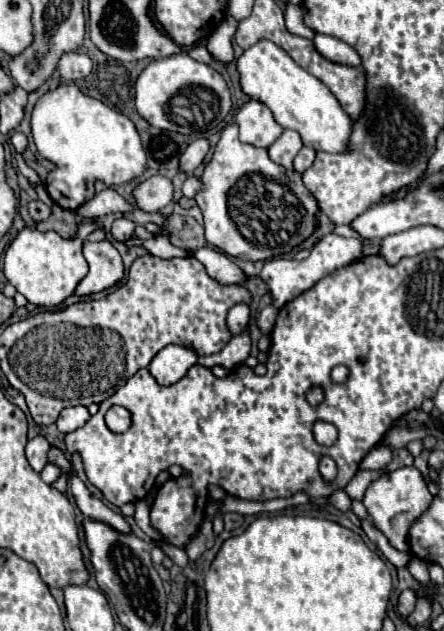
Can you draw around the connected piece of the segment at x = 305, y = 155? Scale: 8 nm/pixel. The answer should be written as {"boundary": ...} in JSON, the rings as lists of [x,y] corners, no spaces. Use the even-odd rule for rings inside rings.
{"boundary":[[[303,146],[303,148],[299,150],[297,158],[295,158],[295,170],[297,170],[297,172],[305,172],[305,170],[313,164],[313,160],[315,160],[315,150]]]}

